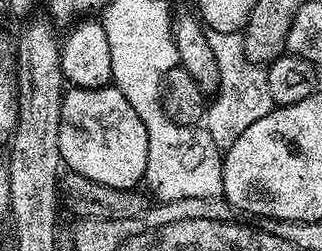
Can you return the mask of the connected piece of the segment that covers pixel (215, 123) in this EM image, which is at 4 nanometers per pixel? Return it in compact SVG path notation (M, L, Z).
M210 29L206 36L208 45L214 51L219 67L217 90L213 101L205 112L205 130L211 134L217 148L227 150L238 140L252 122L257 122L274 108L270 86L267 84L266 69L251 63L246 56L245 37L241 32L215 31Z

